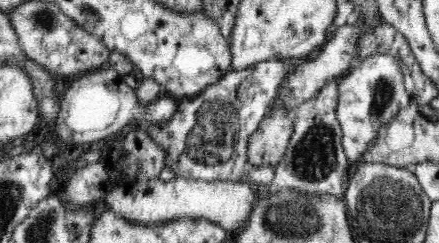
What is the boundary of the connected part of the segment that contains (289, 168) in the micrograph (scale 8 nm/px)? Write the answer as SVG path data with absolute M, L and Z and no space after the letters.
M335 76L326 83L313 97L295 109L295 131L291 135L289 147L283 160L274 171L274 178L269 190L279 191L283 188L301 191L301 194L335 194L343 199L343 179L347 169L348 158L343 150L343 128L337 120L337 85L341 76Z

